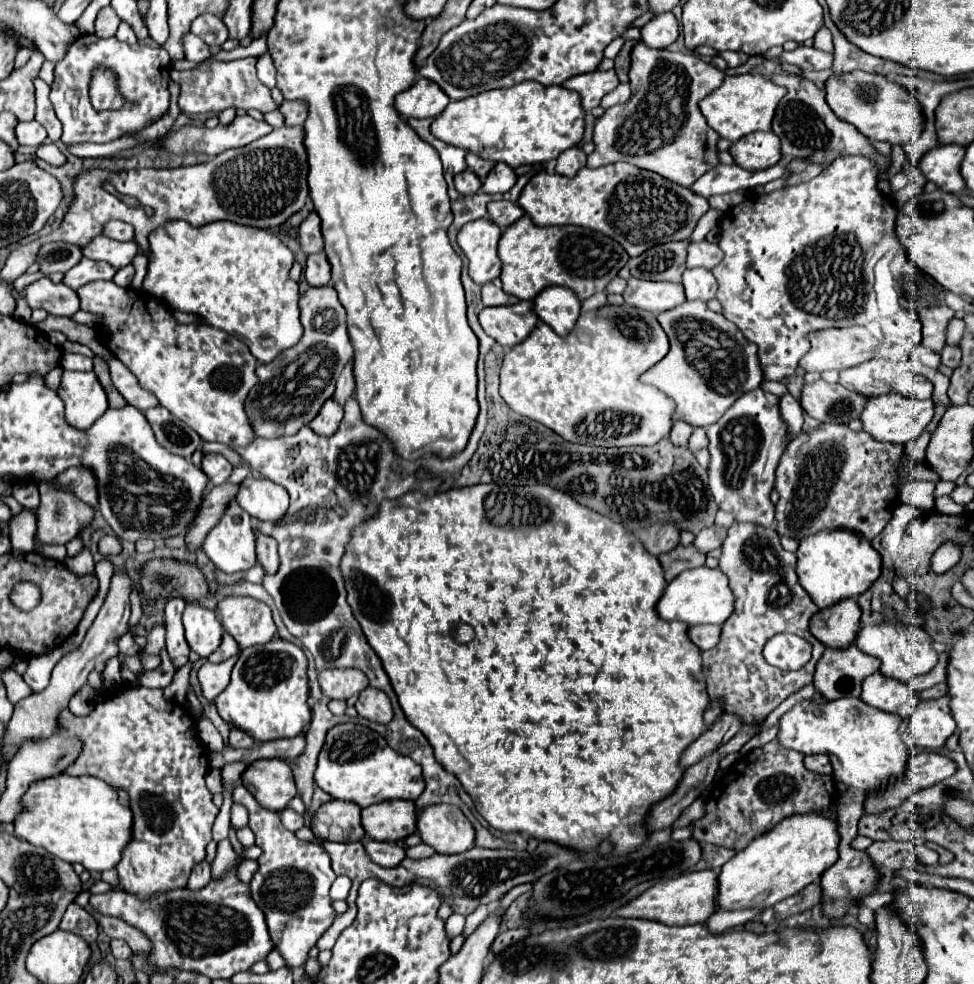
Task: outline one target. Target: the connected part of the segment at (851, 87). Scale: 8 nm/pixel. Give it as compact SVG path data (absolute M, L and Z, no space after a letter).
M845 73L833 75L825 83L827 105L833 113L851 125L855 125L869 141L887 141L891 145L905 145L923 133L923 111L919 103L901 85L875 73Z

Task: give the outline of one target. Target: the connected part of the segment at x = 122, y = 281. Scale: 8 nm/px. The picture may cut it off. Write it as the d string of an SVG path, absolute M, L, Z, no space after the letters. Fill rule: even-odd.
M125 265L125 267L121 267L121 269L115 273L113 281L115 281L119 287L129 287L129 285L131 285L131 279L133 279L133 275L135 275L135 269L133 269L133 265Z

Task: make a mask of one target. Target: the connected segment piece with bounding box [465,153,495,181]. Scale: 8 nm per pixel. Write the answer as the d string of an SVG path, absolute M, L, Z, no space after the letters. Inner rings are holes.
M467 153L467 155L465 155L465 161L467 161L469 169L471 169L481 181L487 177L487 173L491 171L491 167L495 165L495 163L491 163L491 161L485 161L485 159L473 155L473 153Z

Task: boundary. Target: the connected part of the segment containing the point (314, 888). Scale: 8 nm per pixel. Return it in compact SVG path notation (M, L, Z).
M241 783L235 785L233 801L249 809L249 827L255 833L255 843L263 849L259 869L251 879L251 895L263 909L271 939L285 957L287 967L299 967L307 961L309 949L335 919L329 889L337 875L331 869L331 859L321 845L301 841L295 833L287 831L279 823L279 813L263 809Z

